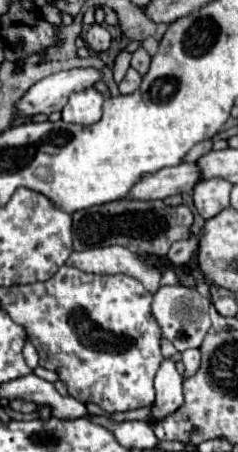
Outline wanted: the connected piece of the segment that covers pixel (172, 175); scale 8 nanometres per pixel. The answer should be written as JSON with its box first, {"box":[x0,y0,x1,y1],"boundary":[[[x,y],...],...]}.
{"box":[129,163,201,199],"boundary":[[[181,163],[175,167],[163,167],[153,175],[145,175],[129,193],[131,199],[165,199],[175,193],[187,193],[201,181],[197,163]]]}

